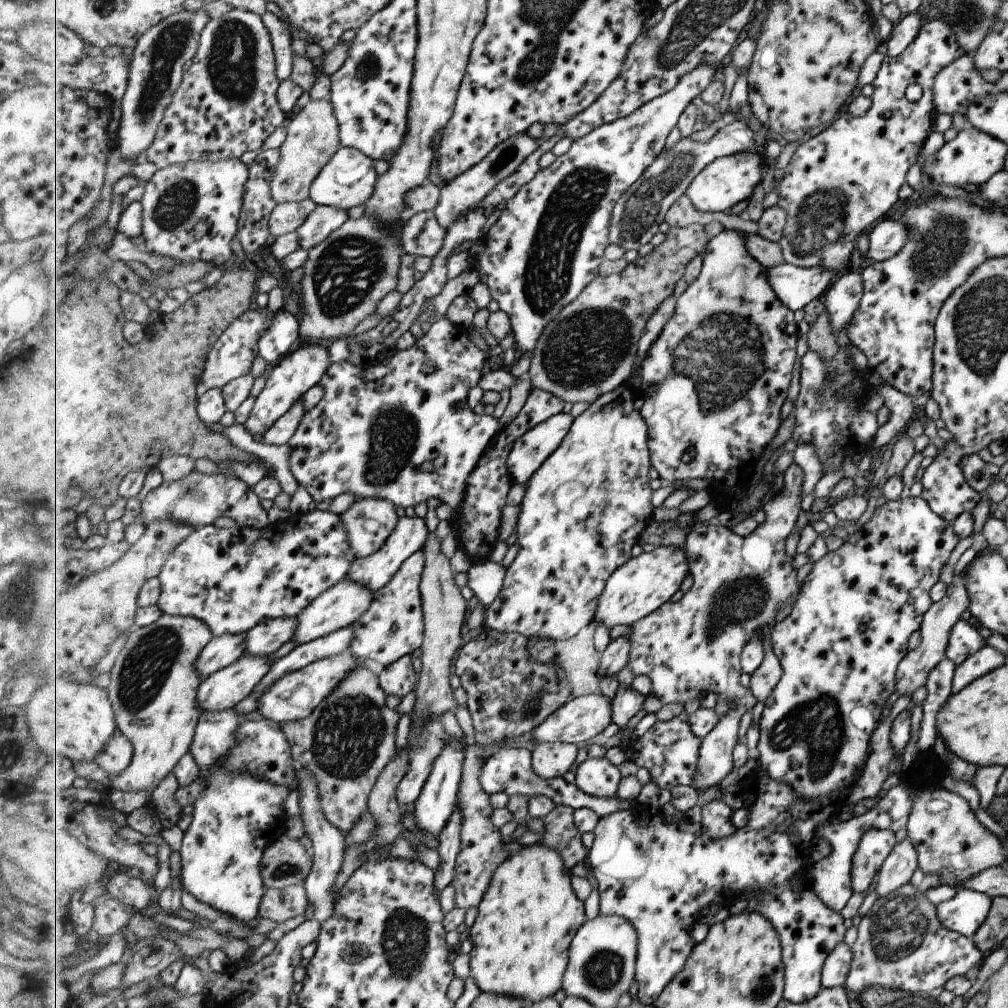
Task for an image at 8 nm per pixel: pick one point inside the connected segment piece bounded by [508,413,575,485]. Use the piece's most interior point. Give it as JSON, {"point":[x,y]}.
{"point":[529,453]}

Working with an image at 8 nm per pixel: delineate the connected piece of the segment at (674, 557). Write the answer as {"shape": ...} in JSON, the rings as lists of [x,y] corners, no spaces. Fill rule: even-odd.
{"shape":[[[657,547],[651,553],[643,553],[629,560],[613,572],[605,584],[606,588],[601,594],[594,621],[609,629],[619,625],[631,628],[634,623],[645,619],[669,603],[673,594],[679,592],[687,574],[690,574],[689,562],[684,549]]]}

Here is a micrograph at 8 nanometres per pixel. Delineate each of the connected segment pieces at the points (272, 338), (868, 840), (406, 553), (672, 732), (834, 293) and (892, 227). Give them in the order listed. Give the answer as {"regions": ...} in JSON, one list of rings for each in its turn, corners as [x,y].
{"regions":[[[[279,310],[275,314],[272,328],[260,341],[260,356],[268,364],[277,366],[291,354],[293,344],[301,340],[300,322],[300,319],[287,311]]],[[[870,829],[861,836],[856,855],[853,856],[853,893],[865,894],[867,887],[874,880],[873,876],[879,871],[894,844],[894,834],[890,831]]],[[[412,512],[406,513],[400,518],[397,529],[393,532],[393,535],[388,539],[384,547],[369,557],[357,557],[352,563],[352,567],[346,578],[365,586],[367,589],[370,589],[371,593],[381,591],[392,583],[397,572],[400,572],[401,568],[404,567],[405,562],[413,554],[420,552],[424,548],[429,534],[427,522],[423,518],[414,516]]],[[[683,712],[669,721],[657,721],[642,737],[637,740],[630,738],[625,749],[627,760],[639,769],[647,769],[652,775],[652,781],[669,792],[680,785],[693,787],[696,784],[702,739],[693,733],[689,720],[690,716]]],[[[845,272],[841,278],[837,278],[829,289],[826,290],[824,310],[830,317],[830,326],[836,336],[850,322],[852,315],[856,312],[862,296],[862,279],[857,272]]],[[[881,219],[877,227],[868,234],[869,248],[867,256],[871,262],[882,262],[891,259],[905,245],[907,230],[899,220]]]]}

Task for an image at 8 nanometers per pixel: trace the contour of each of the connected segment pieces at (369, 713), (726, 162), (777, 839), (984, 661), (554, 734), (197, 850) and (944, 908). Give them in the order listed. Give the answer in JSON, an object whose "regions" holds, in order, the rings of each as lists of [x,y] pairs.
{"regions":[[[[361,658],[334,689],[325,698],[324,703],[313,712],[312,716],[302,721],[285,723],[282,730],[292,745],[292,756],[295,764],[309,772],[316,780],[322,812],[334,826],[345,835],[349,835],[369,810],[369,794],[376,788],[381,774],[392,763],[395,756],[395,738],[400,714],[388,707],[388,694],[380,684],[380,676],[375,674]]],[[[760,149],[755,153],[743,152],[739,155],[719,158],[693,180],[686,196],[700,212],[728,212],[735,204],[740,205],[740,202],[752,196],[753,190],[761,182],[761,168],[765,169]]],[[[758,759],[757,764],[756,772],[740,784],[743,791],[738,793],[744,801],[744,807],[750,811],[748,824],[725,839],[713,839],[707,835],[701,822],[695,824],[682,819],[680,822],[667,823],[661,816],[645,817],[633,808],[601,817],[593,831],[595,838],[588,852],[589,866],[599,885],[600,913],[624,917],[636,926],[638,992],[635,999],[642,1004],[655,1005],[665,988],[685,969],[697,944],[692,931],[702,922],[705,910],[714,905],[730,907],[736,900],[751,896],[754,897],[754,902],[750,903],[752,910],[769,920],[780,934],[786,977],[784,998],[793,1003],[809,1003],[822,990],[821,964],[841,944],[846,929],[843,928],[843,918],[822,903],[813,889],[813,832],[815,826],[834,820],[846,804],[845,796],[853,784],[843,790],[807,799],[796,792],[789,782],[775,779],[761,769]]],[[[984,645],[974,654],[967,656],[961,664],[954,669],[952,677],[950,694],[956,694],[967,684],[977,678],[992,672],[995,668],[1005,664],[1004,657],[993,648]]],[[[603,694],[584,695],[572,699],[557,713],[554,713],[547,721],[544,721],[531,732],[534,739],[534,746],[531,748],[531,752],[540,745],[549,742],[571,742],[579,746],[587,743],[597,734],[601,734],[612,723],[612,700]]],[[[233,708],[220,712],[203,711],[201,714],[190,754],[199,768],[200,777],[206,781],[206,788],[193,805],[193,823],[184,834],[179,852],[182,855],[181,878],[185,891],[220,912],[241,921],[249,921],[260,916],[260,907],[267,890],[263,872],[265,852],[288,832],[285,800],[289,798],[293,788],[277,785],[247,771],[232,773],[222,765],[224,759],[238,746],[243,721]]],[[[959,889],[952,898],[935,905],[934,914],[942,928],[970,939],[985,921],[990,900],[985,894]]]]}

